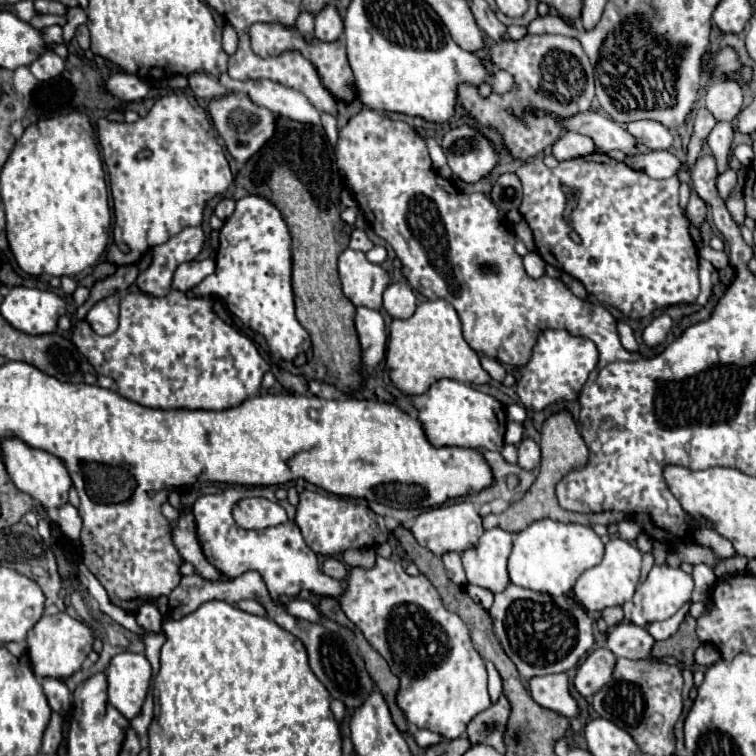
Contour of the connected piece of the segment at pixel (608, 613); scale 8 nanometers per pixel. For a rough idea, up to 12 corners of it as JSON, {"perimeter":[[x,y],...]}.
{"perimeter":[[620,606],[604,608],[602,618],[612,628],[624,620]]}

